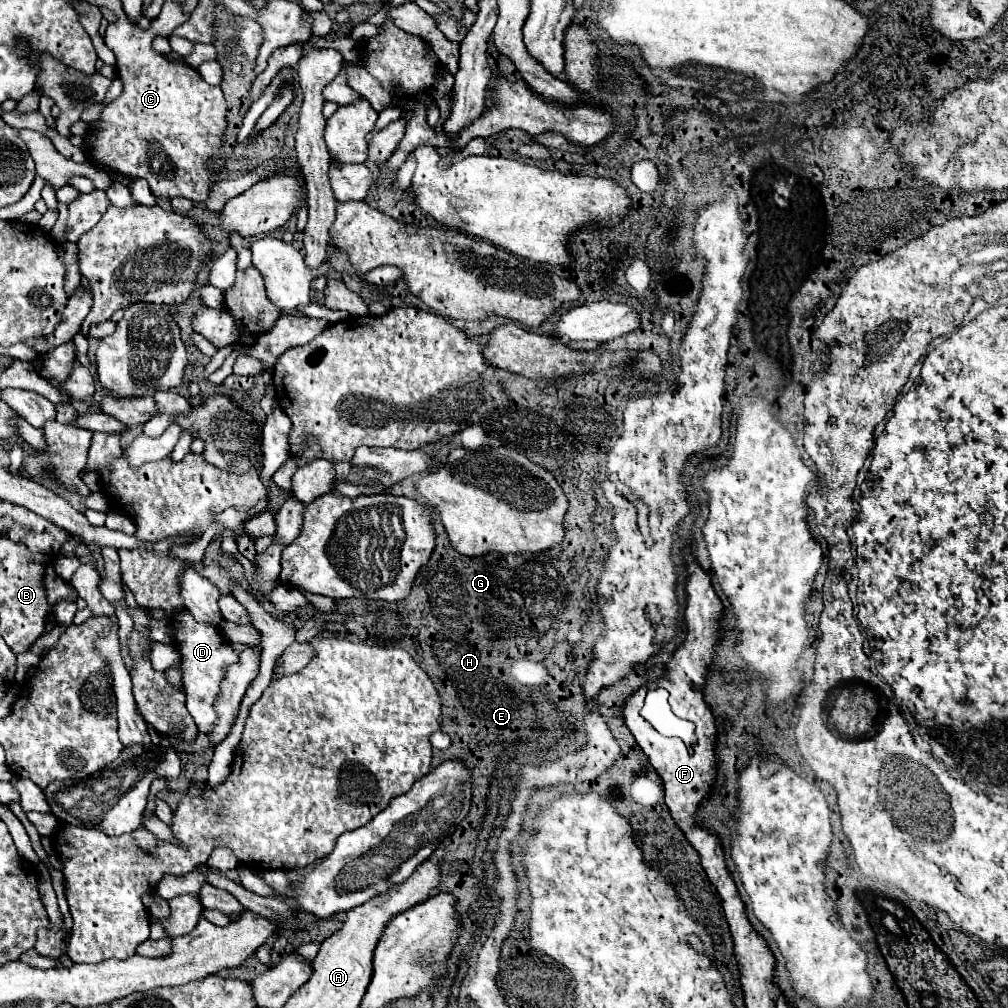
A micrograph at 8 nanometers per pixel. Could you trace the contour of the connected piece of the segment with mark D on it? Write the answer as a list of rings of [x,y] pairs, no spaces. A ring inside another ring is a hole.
[[[180,610],[172,618],[176,648],[182,658],[182,680],[184,680],[184,692],[186,707],[192,714],[198,730],[202,734],[210,734],[210,726],[214,726],[214,698],[218,696],[218,686],[222,684],[222,674],[226,672],[226,666],[232,666],[238,662],[238,652],[224,640],[220,632],[216,632],[212,626],[204,626],[202,622],[196,622],[188,610]]]

